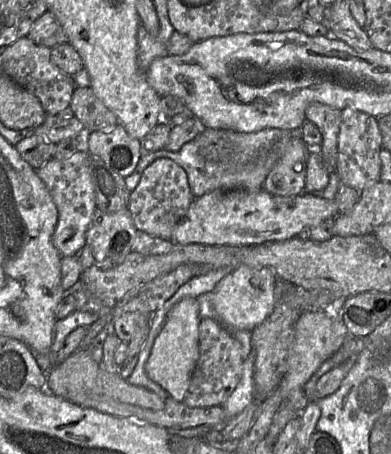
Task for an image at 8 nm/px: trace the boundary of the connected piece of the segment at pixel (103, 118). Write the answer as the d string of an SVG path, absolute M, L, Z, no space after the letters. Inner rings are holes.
M75 87L70 107L73 116L84 125L85 132L108 130L119 123L90 87Z

